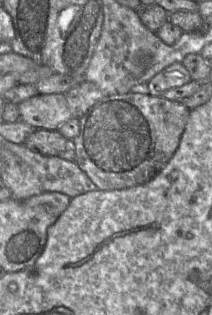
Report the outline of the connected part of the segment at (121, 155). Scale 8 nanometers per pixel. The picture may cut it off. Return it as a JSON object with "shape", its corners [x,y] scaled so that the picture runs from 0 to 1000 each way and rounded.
{"shape":[[[708,298],[491,305],[373,378],[373,425],[335,448],[358,486],[354,517],[481,606],[580,603],[693,581],[830,483],[892,362],[896,349],[858,327]]]}

